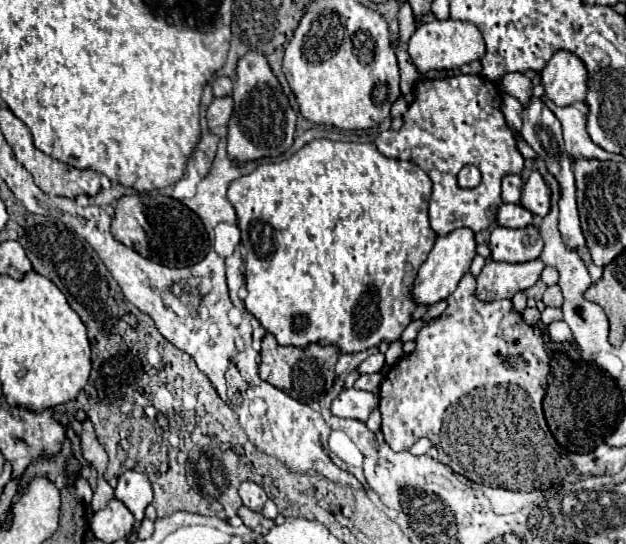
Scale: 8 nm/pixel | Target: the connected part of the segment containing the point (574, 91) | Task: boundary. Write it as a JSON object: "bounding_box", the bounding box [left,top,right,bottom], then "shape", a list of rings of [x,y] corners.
{"bounding_box":[540,50,586,106],"shape":[[[558,50],[540,72],[546,96],[556,106],[570,106],[586,98],[586,68],[578,56],[568,50]]]}

